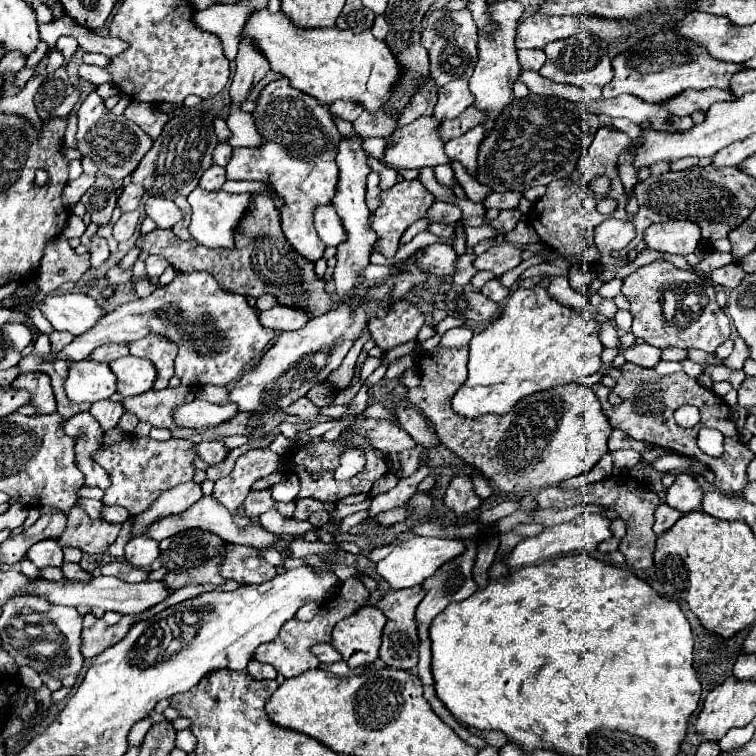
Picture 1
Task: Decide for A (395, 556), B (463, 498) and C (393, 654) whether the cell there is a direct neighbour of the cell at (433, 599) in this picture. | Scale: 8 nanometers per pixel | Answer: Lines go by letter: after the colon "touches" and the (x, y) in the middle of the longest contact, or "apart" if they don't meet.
A: touches (448, 561)
B: apart
C: touches (416, 626)

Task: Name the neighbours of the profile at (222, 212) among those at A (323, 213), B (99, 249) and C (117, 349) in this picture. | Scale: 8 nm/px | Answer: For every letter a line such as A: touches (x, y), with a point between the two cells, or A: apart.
A: apart
B: apart
C: apart

